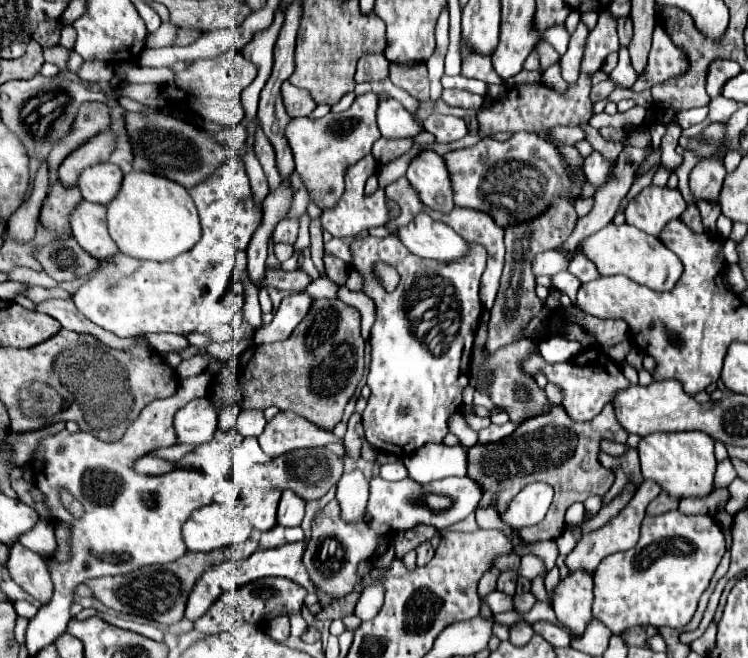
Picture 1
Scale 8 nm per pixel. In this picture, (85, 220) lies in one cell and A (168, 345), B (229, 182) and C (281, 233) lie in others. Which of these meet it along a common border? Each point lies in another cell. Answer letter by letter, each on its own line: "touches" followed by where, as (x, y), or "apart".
A: apart
B: touches (108, 256)
C: apart

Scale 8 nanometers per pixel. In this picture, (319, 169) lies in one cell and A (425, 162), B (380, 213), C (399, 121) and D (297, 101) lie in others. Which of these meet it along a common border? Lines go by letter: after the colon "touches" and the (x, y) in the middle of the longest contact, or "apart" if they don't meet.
A: apart
B: touches (344, 181)
C: touches (376, 119)
D: touches (298, 116)

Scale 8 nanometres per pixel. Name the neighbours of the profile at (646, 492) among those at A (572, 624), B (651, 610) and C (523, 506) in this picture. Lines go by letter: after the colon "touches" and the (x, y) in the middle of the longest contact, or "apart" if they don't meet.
A: touches (582, 570)
B: touches (624, 550)
C: apart

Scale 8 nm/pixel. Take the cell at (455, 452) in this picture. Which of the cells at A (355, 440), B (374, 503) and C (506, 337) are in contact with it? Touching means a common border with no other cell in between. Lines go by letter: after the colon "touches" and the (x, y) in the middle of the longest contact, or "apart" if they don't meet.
A: apart
B: touches (434, 480)
C: apart

